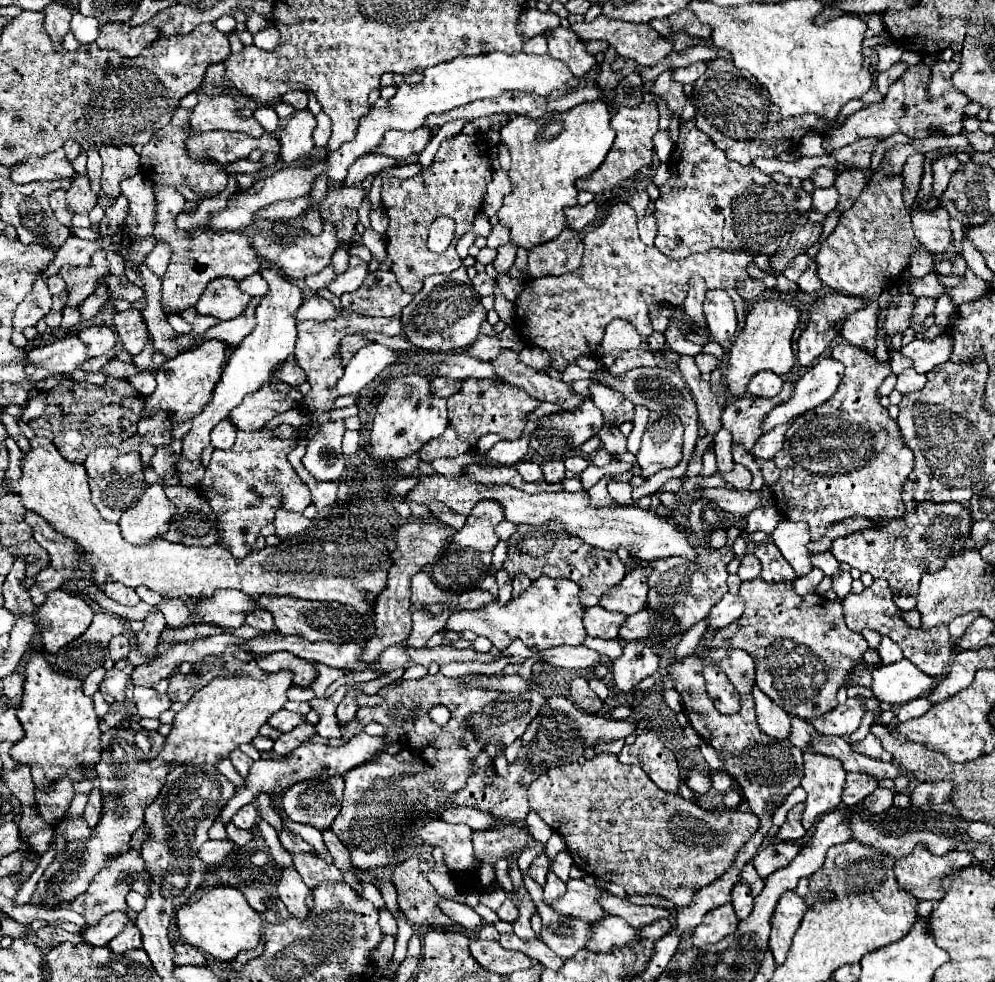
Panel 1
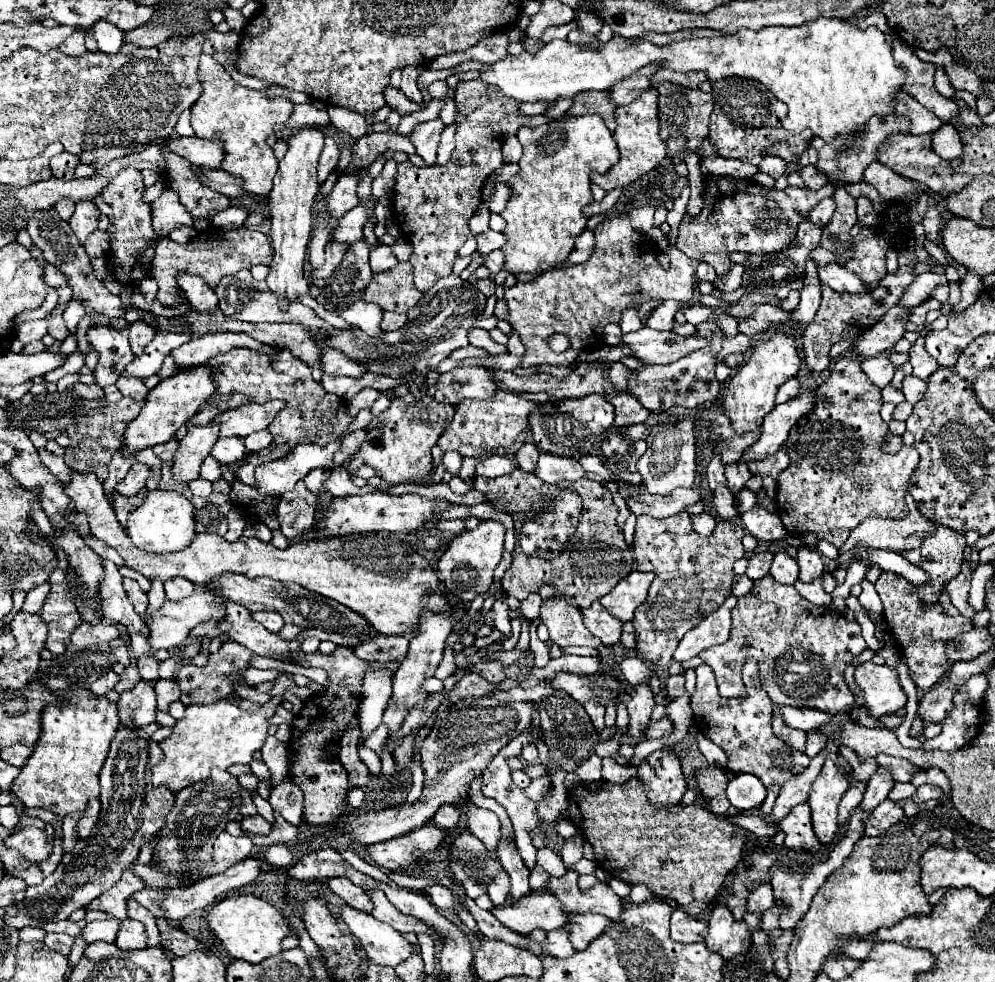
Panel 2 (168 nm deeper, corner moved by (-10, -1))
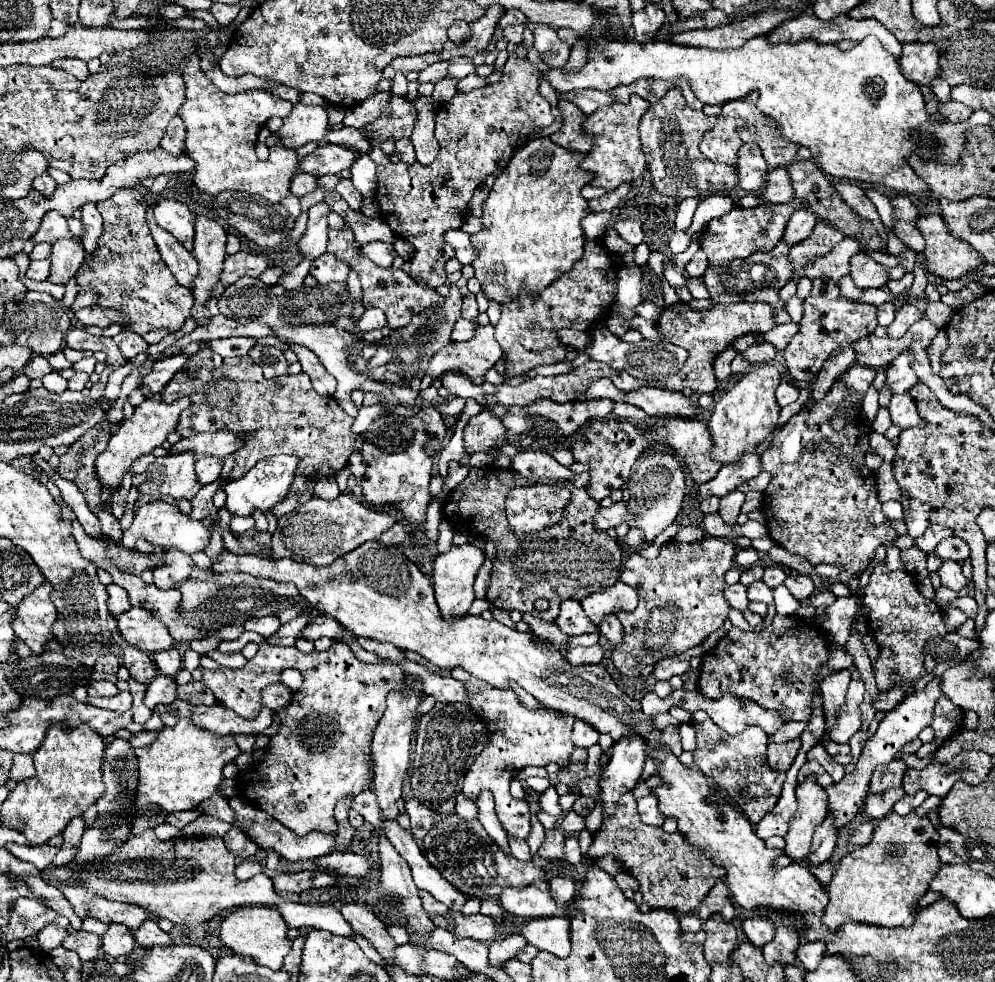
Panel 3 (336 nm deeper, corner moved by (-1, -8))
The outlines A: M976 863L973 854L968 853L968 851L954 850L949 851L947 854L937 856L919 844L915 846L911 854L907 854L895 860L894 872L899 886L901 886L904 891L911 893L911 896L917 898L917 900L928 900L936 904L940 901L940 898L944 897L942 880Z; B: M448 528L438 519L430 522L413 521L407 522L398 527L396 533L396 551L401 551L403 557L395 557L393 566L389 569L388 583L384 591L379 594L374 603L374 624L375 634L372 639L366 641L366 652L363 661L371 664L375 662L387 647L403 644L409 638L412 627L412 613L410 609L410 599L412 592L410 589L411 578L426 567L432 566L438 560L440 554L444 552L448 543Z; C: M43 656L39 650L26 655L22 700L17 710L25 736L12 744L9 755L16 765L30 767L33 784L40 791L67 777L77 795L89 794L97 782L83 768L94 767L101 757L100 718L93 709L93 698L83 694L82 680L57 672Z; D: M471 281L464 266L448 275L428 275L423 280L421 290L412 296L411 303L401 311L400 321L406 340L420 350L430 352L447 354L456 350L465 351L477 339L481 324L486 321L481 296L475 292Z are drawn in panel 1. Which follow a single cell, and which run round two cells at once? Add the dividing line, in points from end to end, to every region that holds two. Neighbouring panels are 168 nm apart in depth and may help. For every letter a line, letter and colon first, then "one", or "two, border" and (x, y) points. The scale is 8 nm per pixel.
A: one
B: one
C: one
D: one

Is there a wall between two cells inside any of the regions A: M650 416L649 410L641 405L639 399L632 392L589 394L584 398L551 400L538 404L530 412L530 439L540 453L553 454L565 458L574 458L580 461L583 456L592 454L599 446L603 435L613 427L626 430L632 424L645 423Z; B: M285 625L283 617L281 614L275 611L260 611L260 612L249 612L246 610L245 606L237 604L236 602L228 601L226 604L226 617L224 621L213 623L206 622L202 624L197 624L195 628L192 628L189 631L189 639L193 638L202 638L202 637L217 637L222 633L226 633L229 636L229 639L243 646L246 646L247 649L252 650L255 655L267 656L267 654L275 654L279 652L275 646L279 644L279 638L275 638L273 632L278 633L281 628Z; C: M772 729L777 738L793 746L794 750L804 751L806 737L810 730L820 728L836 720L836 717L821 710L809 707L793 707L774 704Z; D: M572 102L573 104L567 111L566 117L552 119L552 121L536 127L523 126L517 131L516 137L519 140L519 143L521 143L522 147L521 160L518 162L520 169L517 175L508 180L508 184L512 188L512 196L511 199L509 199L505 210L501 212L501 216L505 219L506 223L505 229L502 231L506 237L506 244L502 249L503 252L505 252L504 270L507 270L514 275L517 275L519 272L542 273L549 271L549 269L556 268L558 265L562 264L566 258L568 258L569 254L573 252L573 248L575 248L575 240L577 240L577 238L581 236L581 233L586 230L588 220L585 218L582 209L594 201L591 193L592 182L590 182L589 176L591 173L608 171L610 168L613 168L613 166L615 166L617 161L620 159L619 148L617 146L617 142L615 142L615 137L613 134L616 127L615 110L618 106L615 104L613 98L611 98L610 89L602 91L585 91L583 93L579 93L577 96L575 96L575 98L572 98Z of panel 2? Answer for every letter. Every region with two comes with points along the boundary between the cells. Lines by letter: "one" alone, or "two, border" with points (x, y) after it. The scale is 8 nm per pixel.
A: two, border (604, 395), (613, 407), (614, 426)
B: two, border (252, 613), (251, 616), (256, 621), (272, 632)
C: two, border (774, 714), (779, 714), (791, 727), (802, 729), (806, 733)
D: two, border (566, 116), (597, 113), (612, 133)

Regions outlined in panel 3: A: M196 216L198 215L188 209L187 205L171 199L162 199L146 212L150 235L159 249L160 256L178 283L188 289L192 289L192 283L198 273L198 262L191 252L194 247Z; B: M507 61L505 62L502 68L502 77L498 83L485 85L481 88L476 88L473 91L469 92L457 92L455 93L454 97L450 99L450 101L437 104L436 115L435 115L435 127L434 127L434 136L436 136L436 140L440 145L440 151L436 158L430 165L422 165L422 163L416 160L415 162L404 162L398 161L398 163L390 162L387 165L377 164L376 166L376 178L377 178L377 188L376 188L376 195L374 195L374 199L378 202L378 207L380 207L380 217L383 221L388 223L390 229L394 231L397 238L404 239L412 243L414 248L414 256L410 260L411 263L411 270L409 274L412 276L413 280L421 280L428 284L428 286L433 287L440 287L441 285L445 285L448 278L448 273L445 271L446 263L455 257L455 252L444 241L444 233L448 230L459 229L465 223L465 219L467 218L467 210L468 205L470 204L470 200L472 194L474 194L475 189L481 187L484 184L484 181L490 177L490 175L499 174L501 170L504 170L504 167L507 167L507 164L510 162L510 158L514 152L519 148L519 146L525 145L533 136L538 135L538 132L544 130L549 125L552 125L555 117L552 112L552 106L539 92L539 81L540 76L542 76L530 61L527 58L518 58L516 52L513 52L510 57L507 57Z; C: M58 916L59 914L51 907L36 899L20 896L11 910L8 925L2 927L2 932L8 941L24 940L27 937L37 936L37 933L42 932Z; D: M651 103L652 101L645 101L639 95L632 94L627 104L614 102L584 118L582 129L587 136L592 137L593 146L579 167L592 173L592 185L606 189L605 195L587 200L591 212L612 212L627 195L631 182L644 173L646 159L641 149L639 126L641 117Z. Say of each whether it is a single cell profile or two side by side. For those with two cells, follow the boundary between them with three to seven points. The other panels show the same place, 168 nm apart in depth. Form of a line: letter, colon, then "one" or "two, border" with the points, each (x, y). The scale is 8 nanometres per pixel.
A: two, border (152, 207), (152, 215), (155, 222), (190, 251)
B: one
C: one
D: two, border (630, 182), (624, 181), (606, 192)

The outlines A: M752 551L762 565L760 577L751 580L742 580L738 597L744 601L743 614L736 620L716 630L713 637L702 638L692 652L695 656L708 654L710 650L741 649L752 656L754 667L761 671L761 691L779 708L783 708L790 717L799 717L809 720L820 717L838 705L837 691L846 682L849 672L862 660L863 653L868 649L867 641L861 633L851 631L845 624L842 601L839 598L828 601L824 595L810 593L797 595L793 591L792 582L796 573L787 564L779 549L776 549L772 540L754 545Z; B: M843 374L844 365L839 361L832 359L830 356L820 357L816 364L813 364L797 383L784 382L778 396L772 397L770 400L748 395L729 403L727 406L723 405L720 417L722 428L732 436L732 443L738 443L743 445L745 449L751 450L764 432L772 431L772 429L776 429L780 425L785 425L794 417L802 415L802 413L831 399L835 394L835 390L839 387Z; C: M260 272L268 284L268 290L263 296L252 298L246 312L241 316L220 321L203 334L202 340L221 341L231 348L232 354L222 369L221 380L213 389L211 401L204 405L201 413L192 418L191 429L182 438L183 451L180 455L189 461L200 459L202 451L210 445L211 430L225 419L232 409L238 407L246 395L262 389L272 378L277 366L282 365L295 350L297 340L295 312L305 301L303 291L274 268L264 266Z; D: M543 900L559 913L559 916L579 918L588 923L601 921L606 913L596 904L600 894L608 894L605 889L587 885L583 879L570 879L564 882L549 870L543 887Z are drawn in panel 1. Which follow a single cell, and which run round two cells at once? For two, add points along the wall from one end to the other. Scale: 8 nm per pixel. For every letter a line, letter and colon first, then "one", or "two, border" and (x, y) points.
A: two, border (760, 578), (767, 582), (791, 582)
B: two, border (794, 383), (790, 395), (780, 401), (762, 419), (761, 428), (764, 431)
C: two, border (260, 298), (253, 312), (254, 325), (252, 330), (232, 350)
D: two, border (566, 882), (563, 892), (549, 903)

